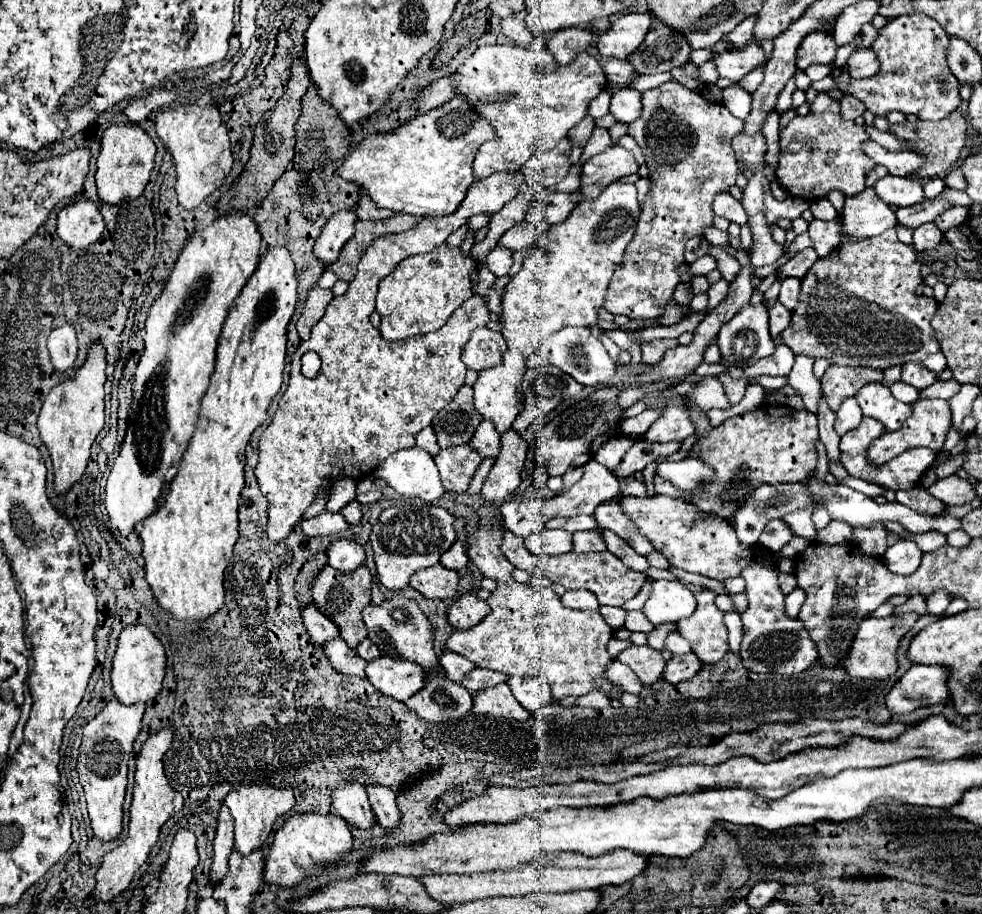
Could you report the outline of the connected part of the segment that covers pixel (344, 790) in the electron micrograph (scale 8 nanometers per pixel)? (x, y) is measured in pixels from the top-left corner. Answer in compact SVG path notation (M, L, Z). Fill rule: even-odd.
M346 784L332 792L332 814L348 820L348 824L360 830L372 830L376 816L368 804L368 794L362 784Z

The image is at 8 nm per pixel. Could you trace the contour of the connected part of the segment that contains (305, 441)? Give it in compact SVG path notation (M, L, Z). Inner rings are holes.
M500 172L492 174L484 180L476 180L472 188L468 188L468 194L464 198L464 204L450 216L424 216L418 224L414 224L406 232L398 234L384 234L372 242L370 248L366 248L360 264L358 274L348 284L346 294L336 296L320 322L314 324L312 336L298 346L298 350L292 354L290 360L290 382L284 392L284 396L278 402L278 410L270 422L270 426L260 436L260 458L254 468L256 482L262 490L262 494L268 500L268 524L266 534L272 542L280 542L284 536L288 536L294 526L300 522L302 514L310 508L310 504L318 498L320 492L332 492L334 486L340 480L352 478L352 480L364 480L370 478L370 474L388 458L392 452L412 448L416 434L430 426L434 416L448 406L448 402L456 396L456 392L464 386L466 366L460 360L460 352L470 340L470 334L486 326L490 322L490 310L488 302L482 296L472 296L468 302L464 302L450 318L448 322L436 330L428 332L424 336L412 336L408 340L396 340L388 342L382 340L380 330L376 330L370 324L370 314L374 312L374 300L378 292L378 284L384 278L384 274L390 274L404 258L414 254L428 254L434 248L438 248L454 230L466 224L466 220L474 214L496 214L500 208L514 200L522 186L522 174L518 172ZM308 350L318 352L322 360L322 368L316 378L306 378L300 372L300 356Z

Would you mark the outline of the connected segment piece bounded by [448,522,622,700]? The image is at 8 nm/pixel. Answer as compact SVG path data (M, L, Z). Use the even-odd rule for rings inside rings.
M476 522L474 528L468 526L468 532L466 532L468 558L472 560L472 564L476 564L480 568L480 572L486 578L494 580L498 586L490 594L490 598L486 600L488 606L490 606L488 616L470 630L454 632L452 638L448 638L448 650L462 654L464 658L468 658L470 662L474 662L480 668L496 670L496 672L502 672L506 676L510 676L510 674L540 676L552 686L552 696L556 700L562 700L562 698L568 698L568 696L580 698L580 696L584 696L592 690L602 690L610 700L612 698L620 700L620 696L622 696L620 686L616 686L614 682L610 682L606 678L606 670L610 668L610 662L612 662L612 656L606 652L606 644L612 638L612 628L604 622L600 612L578 612L578 610L566 608L552 588L536 590L530 584L516 582L512 578L514 566L508 562L508 558L500 550L502 534L504 534L502 524Z

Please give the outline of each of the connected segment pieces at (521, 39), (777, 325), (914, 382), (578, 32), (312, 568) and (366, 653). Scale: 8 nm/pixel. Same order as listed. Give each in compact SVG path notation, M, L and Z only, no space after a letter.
M524 10L504 18L500 22L500 26L502 26L502 34L508 36L510 40L514 40L518 46L528 46L532 40L536 40L532 36L532 32L528 32L528 26L524 24Z
M776 302L772 308L768 308L768 314L770 314L770 334L772 338L776 338L788 326L792 312L782 302Z
M908 362L904 364L904 370L902 370L902 382L922 390L926 386L930 386L932 382L936 380L936 374L928 372L928 368L924 368L922 364L916 364L916 362Z
M568 28L568 32L554 32L548 40L548 50L558 64L570 64L580 52L588 50L596 32L588 28Z
M318 552L314 554L300 570L300 574L296 576L296 598L300 602L302 608L306 608L308 604L312 604L312 584L316 582L316 576L320 574L320 570L326 566L328 556L326 552Z
M364 640L358 648L356 648L356 652L358 652L358 656L362 656L364 660L376 660L376 658L380 658L382 656L382 652L380 652L380 648L372 642L372 640Z

